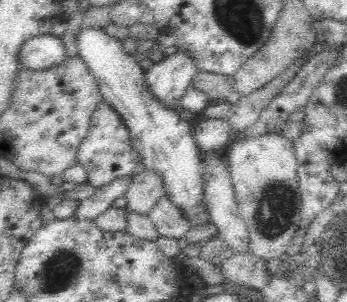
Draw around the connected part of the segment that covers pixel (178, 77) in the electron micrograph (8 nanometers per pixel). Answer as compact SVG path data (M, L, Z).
M175 50L173 54L164 57L163 62L153 63L147 70L144 70L145 79L149 90L157 100L161 101L169 109L179 110L180 100L185 92L192 87L193 78L199 72L193 55L187 50Z

